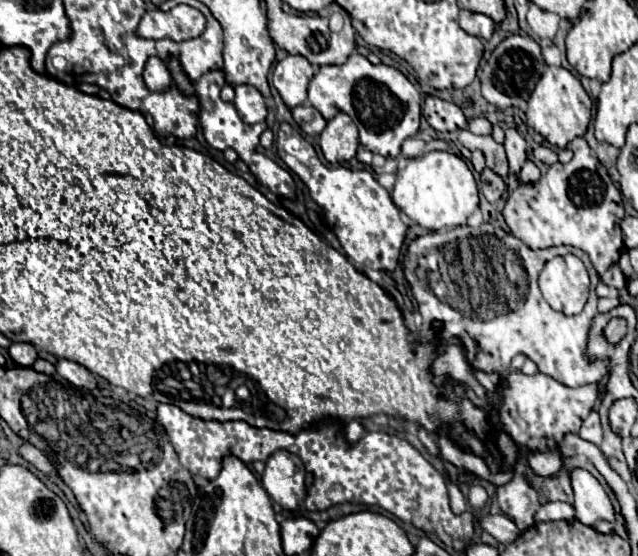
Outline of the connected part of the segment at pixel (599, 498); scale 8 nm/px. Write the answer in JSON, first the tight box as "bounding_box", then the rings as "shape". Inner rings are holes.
{"bounding_box":[569,468,613,526],"shape":[[[575,468],[569,472],[571,488],[577,494],[577,520],[591,526],[597,518],[613,522],[611,502],[603,490],[603,486],[593,478],[587,470]]]}

